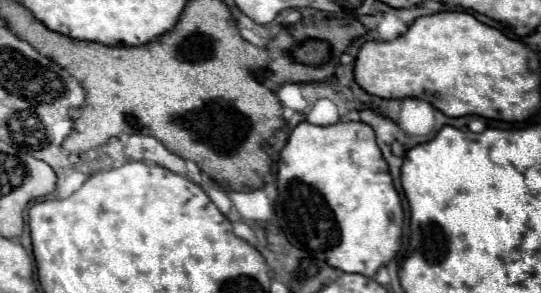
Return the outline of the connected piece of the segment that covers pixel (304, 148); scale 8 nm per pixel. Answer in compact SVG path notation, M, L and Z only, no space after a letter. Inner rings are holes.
M300 122L288 136L278 160L278 202L276 216L288 242L298 248L308 248L324 256L326 264L342 272L358 272L374 276L376 270L388 264L400 248L402 234L402 202L392 186L388 164L384 162L372 128L364 122L336 122L330 126L316 126Z

